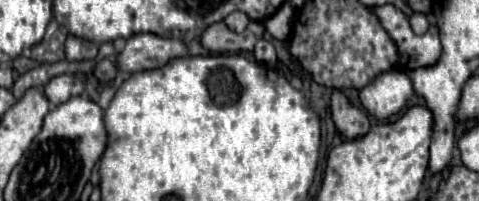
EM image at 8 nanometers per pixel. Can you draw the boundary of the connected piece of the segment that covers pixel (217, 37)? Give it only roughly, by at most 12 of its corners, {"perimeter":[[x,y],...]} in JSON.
{"perimeter":[[223,21],[201,35],[201,43],[217,53],[253,51],[265,25],[251,21],[233,33]]}

